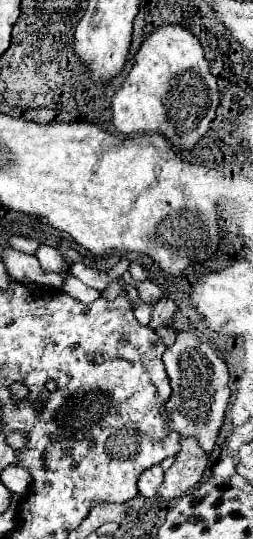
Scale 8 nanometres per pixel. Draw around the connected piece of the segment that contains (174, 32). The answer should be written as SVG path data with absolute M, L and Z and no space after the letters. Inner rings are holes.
M162 25L142 41L130 75L112 97L112 123L124 135L162 133L178 149L190 151L208 133L216 117L218 97L216 77L208 69L198 39L186 27ZM166 71L170 71L170 93L166 91Z

